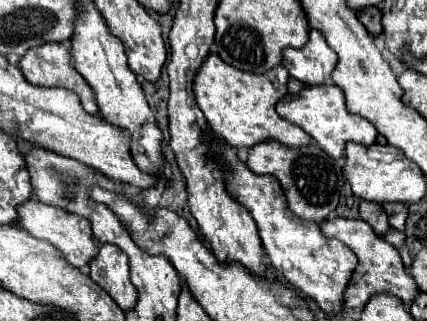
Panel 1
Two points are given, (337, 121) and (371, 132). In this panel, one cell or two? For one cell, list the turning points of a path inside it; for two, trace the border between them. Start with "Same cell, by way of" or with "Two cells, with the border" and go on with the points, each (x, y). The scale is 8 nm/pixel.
Same cell, by way of (354, 129)

